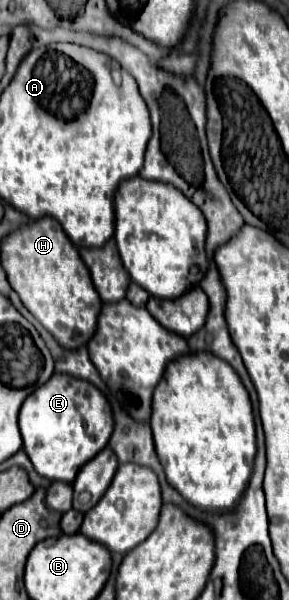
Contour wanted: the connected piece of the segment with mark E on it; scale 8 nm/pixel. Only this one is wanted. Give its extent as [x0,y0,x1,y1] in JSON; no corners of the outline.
[19,373,113,483]

